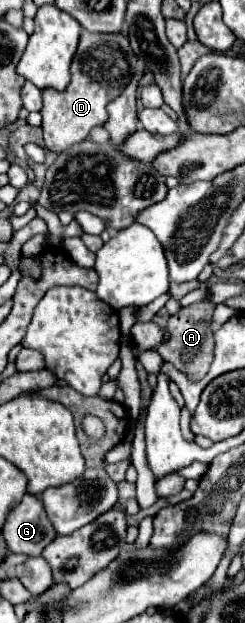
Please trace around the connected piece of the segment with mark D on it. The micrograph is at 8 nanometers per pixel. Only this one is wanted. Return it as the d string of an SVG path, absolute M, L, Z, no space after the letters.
M82 30L80 44L70 66L72 80L68 88L62 92L54 88L42 90L44 106L40 114L42 114L42 130L44 130L46 148L60 154L72 144L86 140L88 132L94 126L104 124L108 118L106 104L118 98L124 86L130 84L130 78L134 76L134 62L136 62L136 54L130 48L130 40L126 32L100 34L100 32Z

